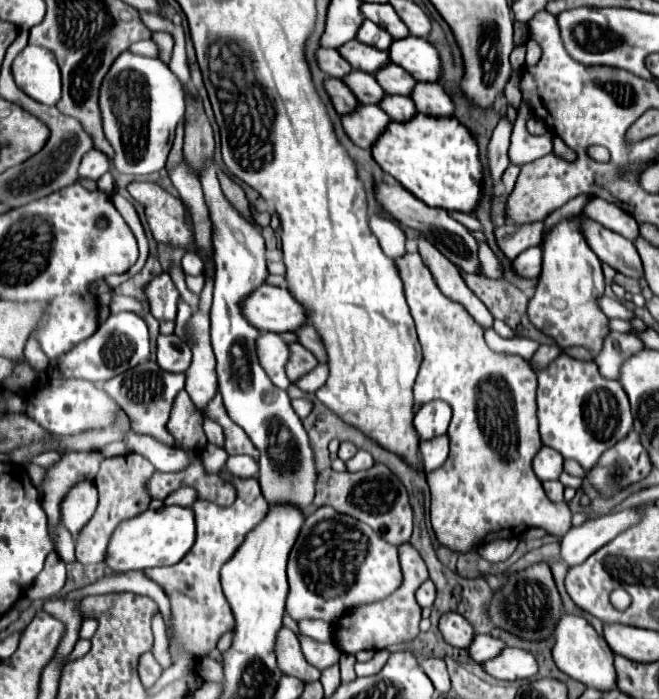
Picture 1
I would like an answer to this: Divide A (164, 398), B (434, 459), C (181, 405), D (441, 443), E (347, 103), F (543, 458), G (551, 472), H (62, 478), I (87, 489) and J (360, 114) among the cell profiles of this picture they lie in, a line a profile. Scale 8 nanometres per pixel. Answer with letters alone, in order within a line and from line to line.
A
B D
C
E
F G
H
I
J

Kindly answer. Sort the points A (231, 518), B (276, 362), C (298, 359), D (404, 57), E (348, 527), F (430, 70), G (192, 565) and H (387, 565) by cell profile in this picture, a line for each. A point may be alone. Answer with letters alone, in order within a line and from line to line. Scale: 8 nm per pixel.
A G
B
C
D F
E H

